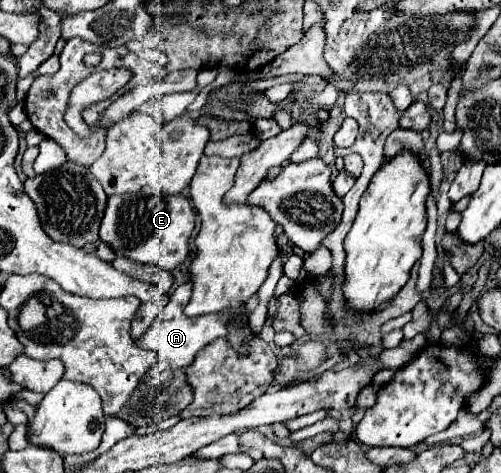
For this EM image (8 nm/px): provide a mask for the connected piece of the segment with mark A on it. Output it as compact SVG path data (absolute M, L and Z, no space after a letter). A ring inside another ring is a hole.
M183 283L181 287L175 289L175 293L171 295L167 307L161 311L161 315L155 319L155 323L151 325L149 331L145 331L145 335L141 335L139 339L135 339L135 345L141 349L153 349L157 355L157 359L165 365L169 365L169 369L181 369L187 367L189 363L193 363L197 351L201 351L205 345L209 345L211 341L225 337L227 335L227 315L203 315L203 317L185 317L183 309L191 299L191 283Z

